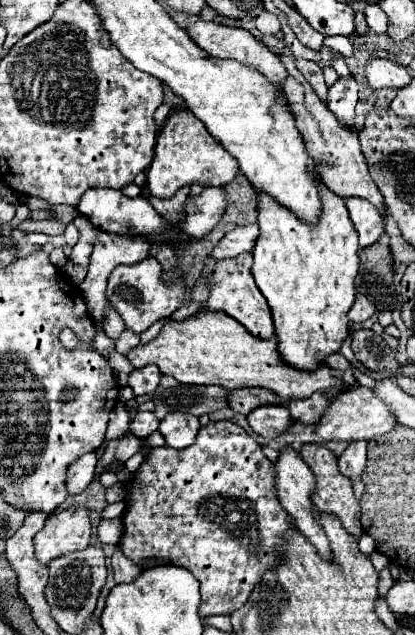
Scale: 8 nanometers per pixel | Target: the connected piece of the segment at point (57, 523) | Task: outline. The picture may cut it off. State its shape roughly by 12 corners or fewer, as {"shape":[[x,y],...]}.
{"shape":[[85,507],[51,513],[33,537],[35,557],[55,557],[89,547]]}

